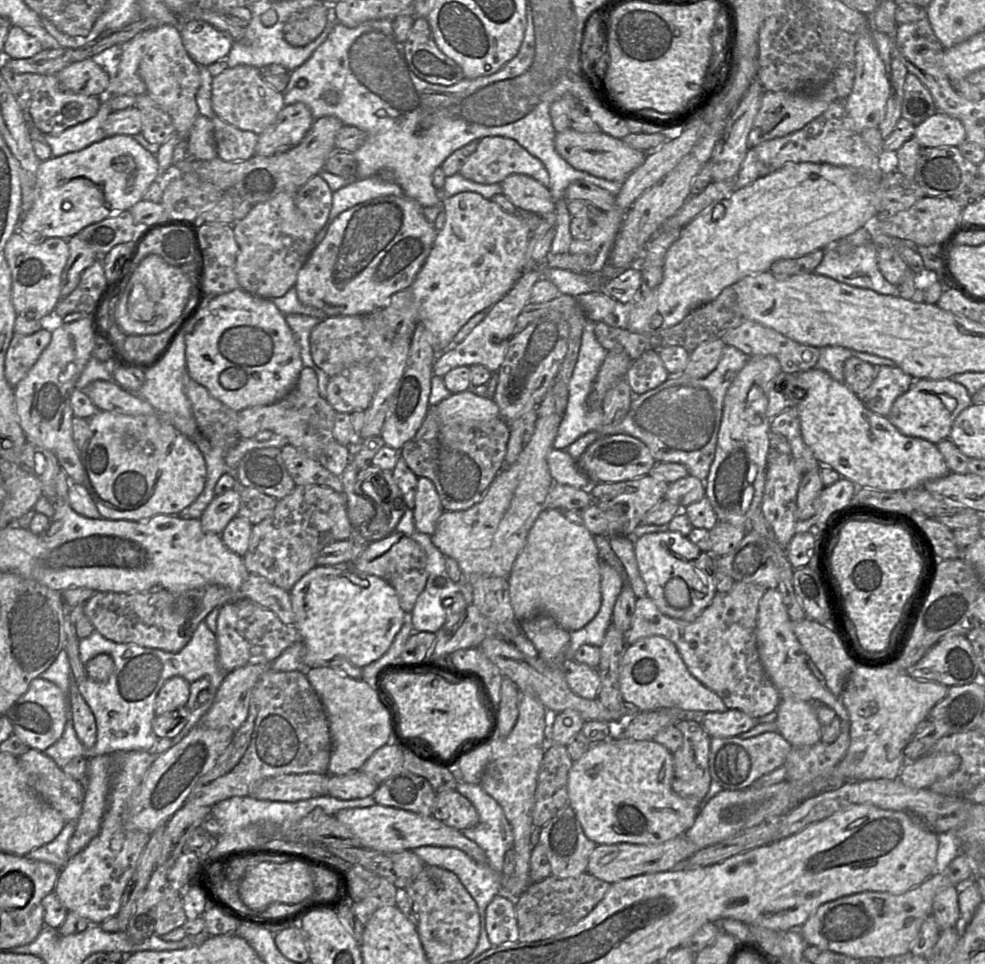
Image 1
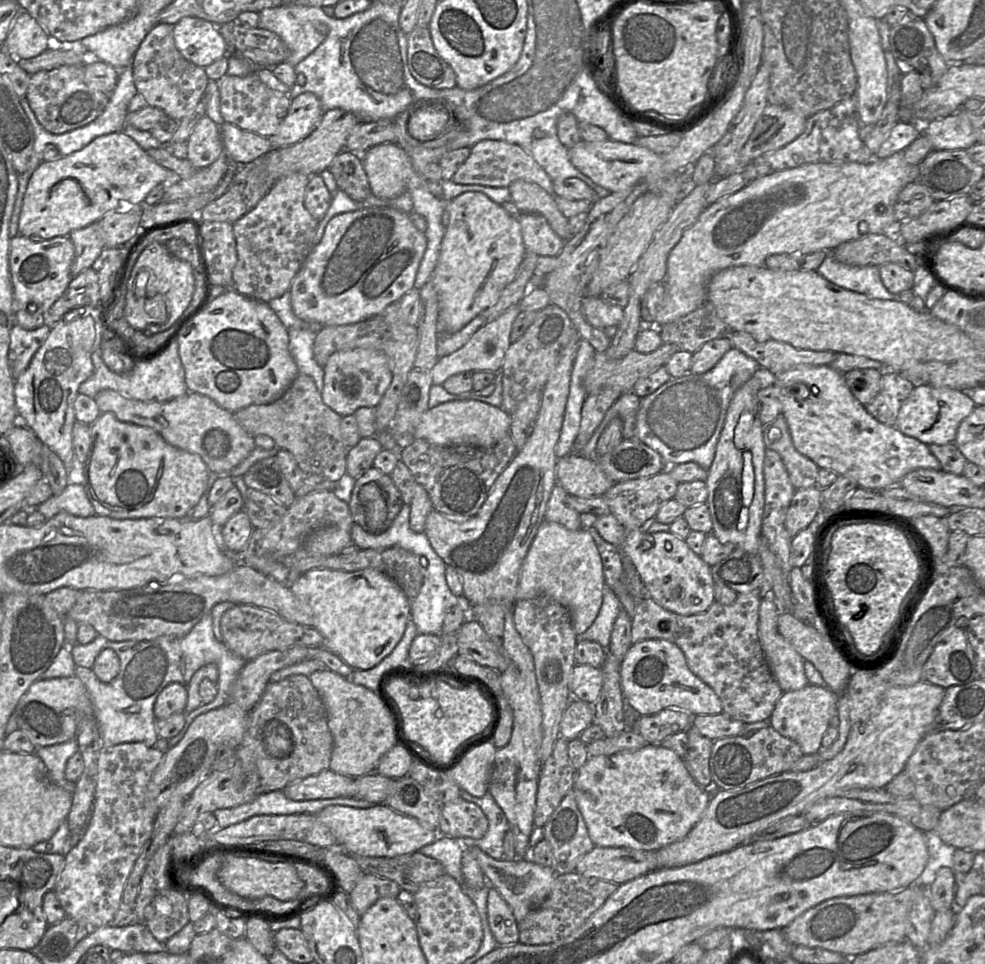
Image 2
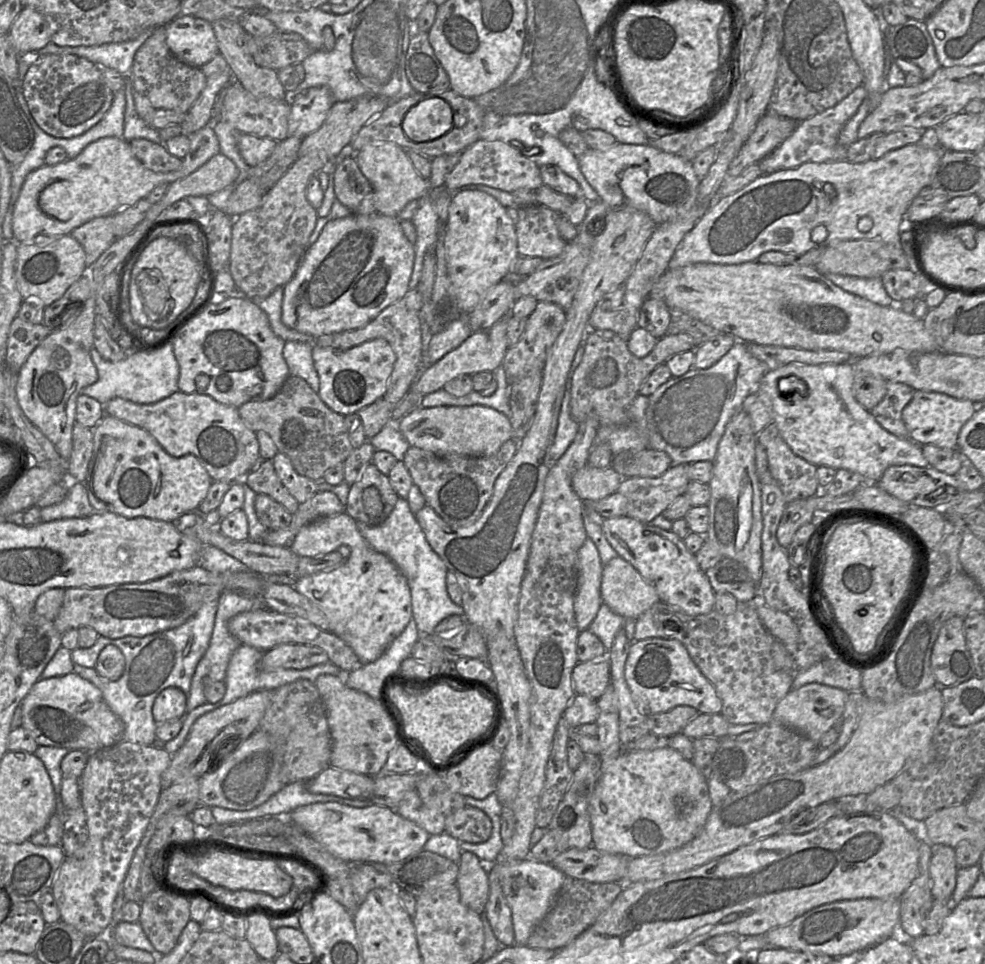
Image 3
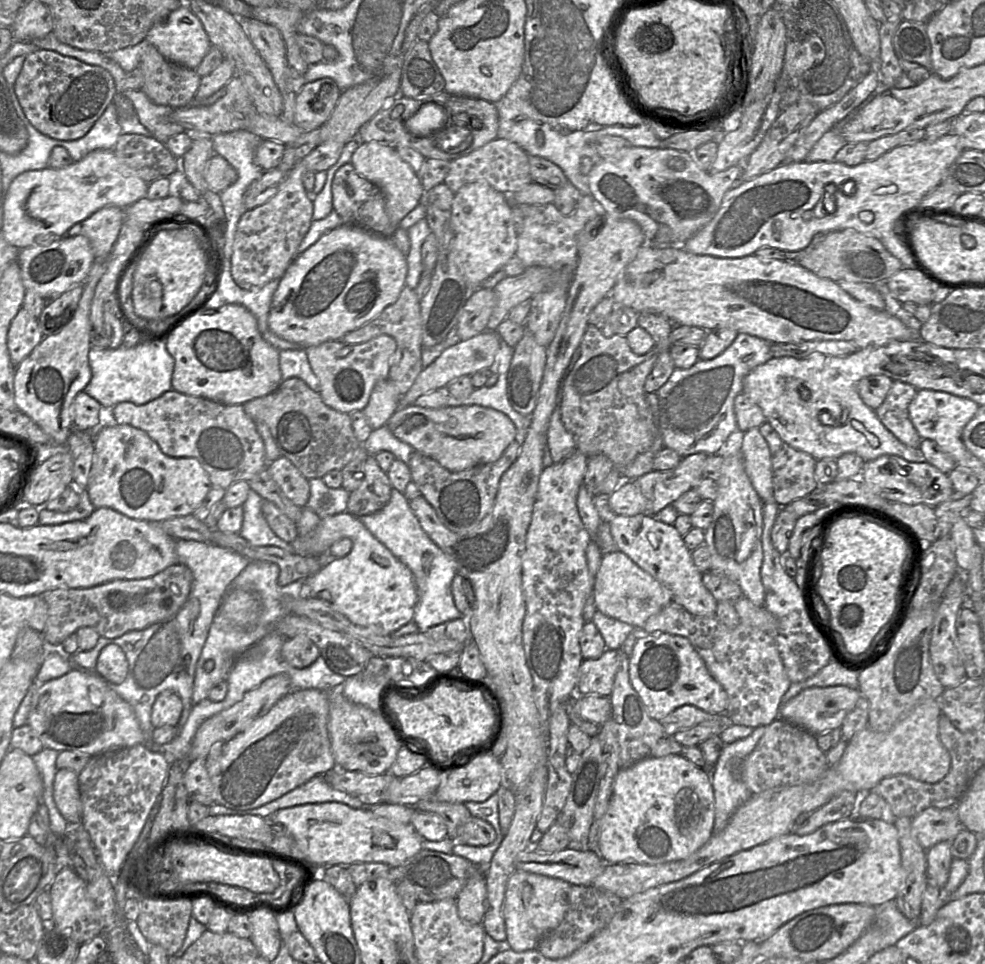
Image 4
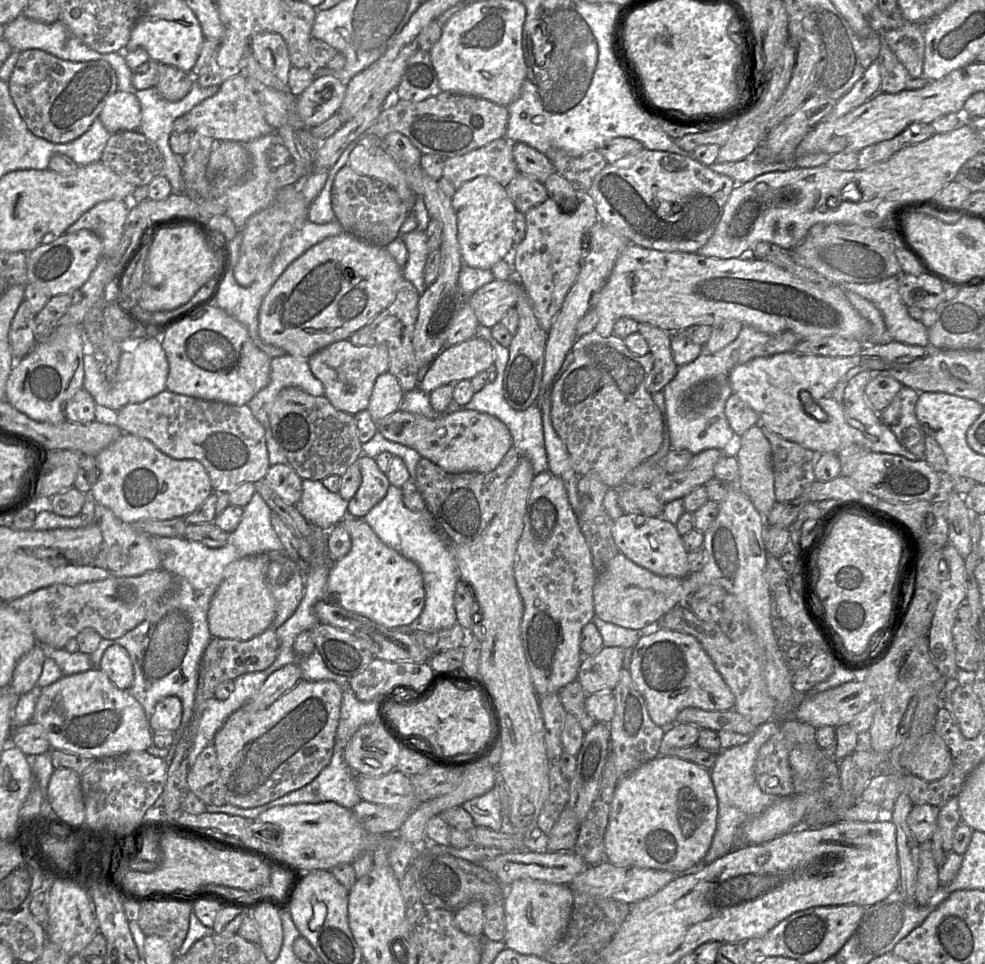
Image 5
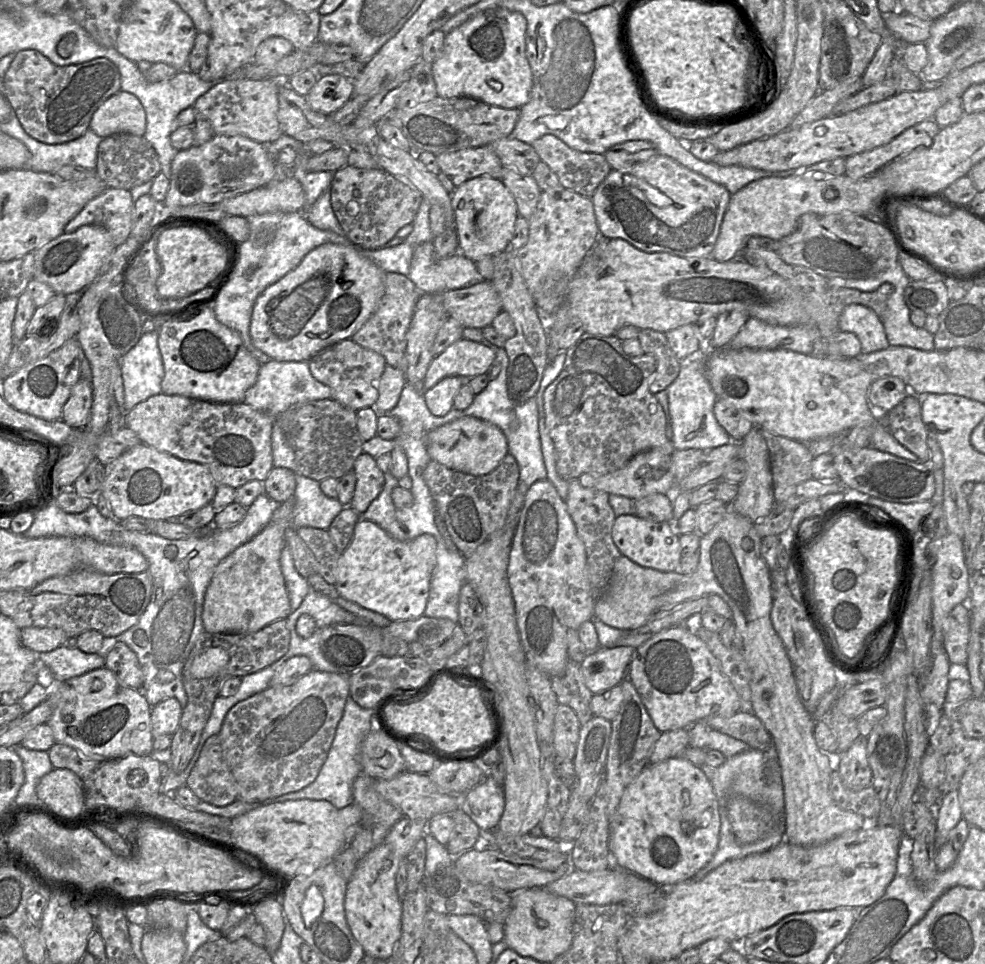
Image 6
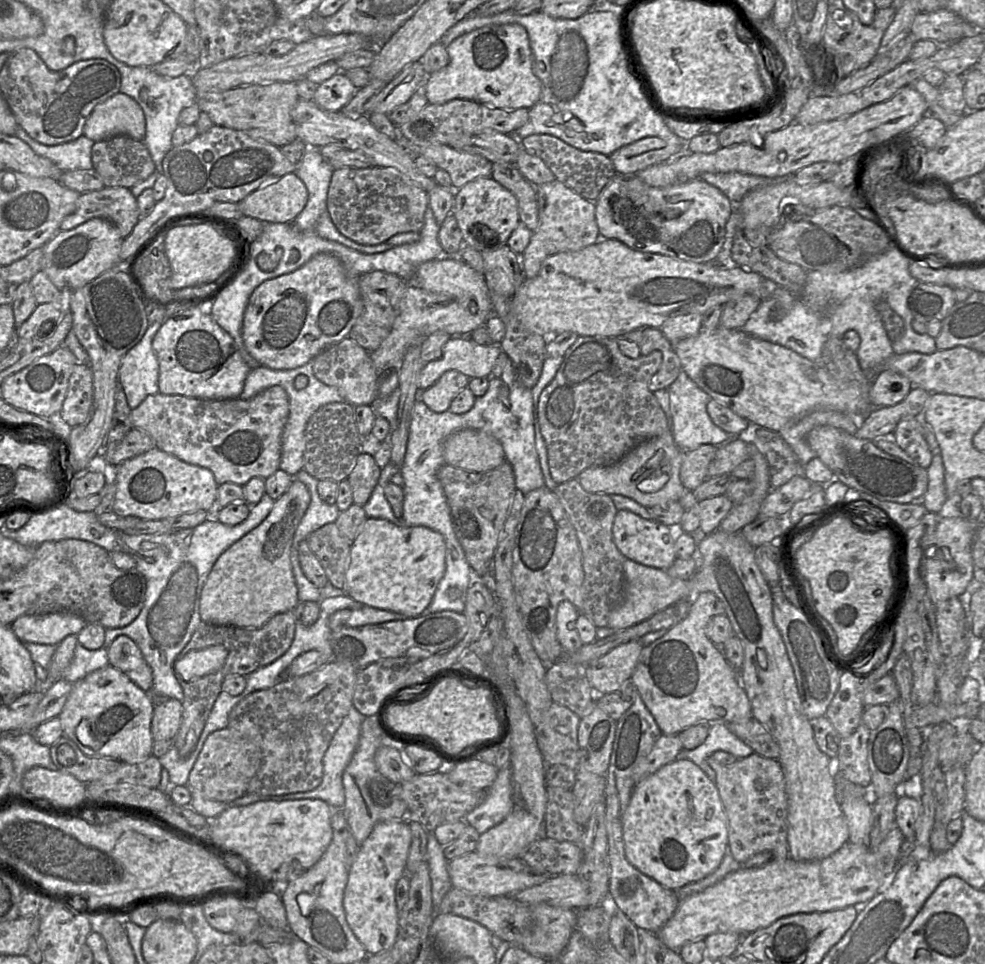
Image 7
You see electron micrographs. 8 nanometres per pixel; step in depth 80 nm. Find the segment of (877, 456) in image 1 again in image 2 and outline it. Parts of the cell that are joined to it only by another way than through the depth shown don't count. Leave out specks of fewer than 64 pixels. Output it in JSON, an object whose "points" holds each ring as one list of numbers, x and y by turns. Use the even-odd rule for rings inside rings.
{"points":[[797,366,775,375,773,384,781,378,789,378,790,384,806,389,806,392,779,393,781,415,787,422,796,450,820,469,850,477,859,487,870,490,895,486,913,470,941,470,939,460,928,445,876,420,853,396,844,375,831,366]]}

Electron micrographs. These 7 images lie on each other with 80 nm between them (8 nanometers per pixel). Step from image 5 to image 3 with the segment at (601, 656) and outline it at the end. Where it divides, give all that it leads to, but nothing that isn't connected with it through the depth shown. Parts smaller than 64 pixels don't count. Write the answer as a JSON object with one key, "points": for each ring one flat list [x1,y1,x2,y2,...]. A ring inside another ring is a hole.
{"points":[[605,656,599,660,579,662,573,669,572,681,576,695,598,700,611,683,611,665]]}

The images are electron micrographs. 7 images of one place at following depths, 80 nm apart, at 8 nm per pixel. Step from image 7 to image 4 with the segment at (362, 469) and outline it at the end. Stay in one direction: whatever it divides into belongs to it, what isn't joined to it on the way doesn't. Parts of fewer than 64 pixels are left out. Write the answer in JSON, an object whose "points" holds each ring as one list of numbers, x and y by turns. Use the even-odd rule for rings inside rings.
{"points":[[370,455,363,467,362,482,349,494,347,511,356,517,374,514,389,502,392,489,387,473]]}

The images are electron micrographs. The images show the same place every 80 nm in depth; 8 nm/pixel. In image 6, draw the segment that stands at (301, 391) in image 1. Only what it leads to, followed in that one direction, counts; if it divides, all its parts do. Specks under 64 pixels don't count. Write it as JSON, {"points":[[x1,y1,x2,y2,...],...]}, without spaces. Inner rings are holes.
{"points":[[331,398,290,407,281,414,281,428,294,450,294,472,318,482,326,478,340,479,353,469,356,459,364,452,356,411]]}

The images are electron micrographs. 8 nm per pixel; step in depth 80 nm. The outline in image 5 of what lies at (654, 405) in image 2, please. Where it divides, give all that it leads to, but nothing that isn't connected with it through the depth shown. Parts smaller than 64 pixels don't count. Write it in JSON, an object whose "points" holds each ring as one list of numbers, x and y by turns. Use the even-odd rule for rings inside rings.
{"points":[[743,325,737,338,725,348,713,354,704,351,693,362,678,367,676,376,662,390,671,449,687,450,693,455,709,449,723,450,734,435,725,415,726,402,733,394,730,372,758,357,793,352,800,341,789,331,767,334]]}

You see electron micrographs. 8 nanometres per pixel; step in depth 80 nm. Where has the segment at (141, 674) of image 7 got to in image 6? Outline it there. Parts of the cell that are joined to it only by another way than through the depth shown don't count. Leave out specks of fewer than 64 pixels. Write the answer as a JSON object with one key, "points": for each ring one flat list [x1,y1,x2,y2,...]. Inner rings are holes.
{"points":[[117,642,106,654,105,667,116,675,123,686,140,690,144,683,136,654,123,642]]}

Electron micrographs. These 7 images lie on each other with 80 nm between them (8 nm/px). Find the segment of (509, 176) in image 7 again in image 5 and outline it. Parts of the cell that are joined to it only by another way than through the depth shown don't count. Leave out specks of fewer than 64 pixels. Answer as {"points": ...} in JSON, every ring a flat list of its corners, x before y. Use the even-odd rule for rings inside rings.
{"points":[[521,172,509,182,506,189,516,210,523,214,549,197,543,183]]}

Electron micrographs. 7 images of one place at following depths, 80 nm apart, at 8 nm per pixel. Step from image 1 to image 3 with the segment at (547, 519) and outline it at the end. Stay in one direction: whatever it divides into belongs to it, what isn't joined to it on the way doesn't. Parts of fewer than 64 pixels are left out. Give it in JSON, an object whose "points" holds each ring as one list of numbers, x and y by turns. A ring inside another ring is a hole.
{"points":[[588,537,578,551,577,589,574,612,579,631,589,628,602,604,603,564,594,542]]}

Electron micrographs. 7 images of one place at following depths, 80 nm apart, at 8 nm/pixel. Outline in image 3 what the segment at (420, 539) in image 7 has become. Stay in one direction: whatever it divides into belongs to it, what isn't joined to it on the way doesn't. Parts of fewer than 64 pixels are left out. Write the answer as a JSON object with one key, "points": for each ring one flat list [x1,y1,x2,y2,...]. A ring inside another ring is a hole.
{"points":[[346,512,321,518,304,526,296,535,290,549,299,557,316,557,337,551,342,545,348,546,351,550,349,558,343,565,330,571,302,577,295,582,294,589,324,612,329,621,329,632,349,645,364,665,377,660,412,619,411,591,400,569,389,557,377,552,369,545,360,534,356,521]]}

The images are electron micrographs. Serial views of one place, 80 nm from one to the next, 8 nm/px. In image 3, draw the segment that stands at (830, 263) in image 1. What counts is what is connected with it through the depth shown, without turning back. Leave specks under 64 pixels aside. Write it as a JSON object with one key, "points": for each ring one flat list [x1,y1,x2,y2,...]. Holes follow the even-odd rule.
{"points":[[834,273,823,275,844,291,867,299,880,306,887,307,891,305,892,301,895,301,887,294,881,277,859,278]]}

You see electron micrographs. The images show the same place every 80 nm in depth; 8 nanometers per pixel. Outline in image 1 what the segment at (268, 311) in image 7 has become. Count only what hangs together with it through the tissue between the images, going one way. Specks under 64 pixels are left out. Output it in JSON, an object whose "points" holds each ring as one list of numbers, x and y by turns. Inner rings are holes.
{"points":[[406,195,383,196,356,205,342,212,334,219,323,240,314,247,305,264,299,270,294,286,297,291,298,299,306,306,322,310,329,317,373,313,383,308,395,293,409,289,432,250,437,232,434,224,428,222,425,218,421,204]]}

